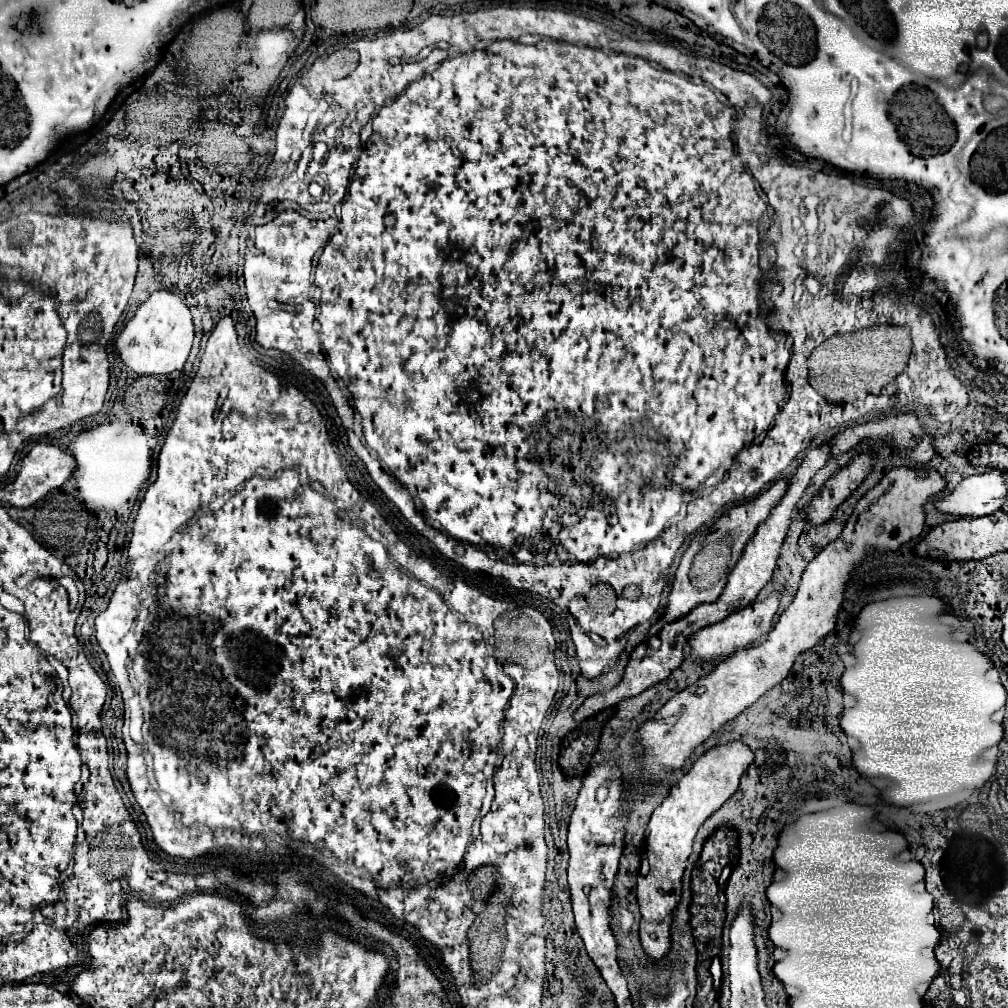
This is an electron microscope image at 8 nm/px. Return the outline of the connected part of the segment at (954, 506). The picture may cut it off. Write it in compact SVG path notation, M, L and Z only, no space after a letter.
M990 470L964 478L956 490L936 502L936 508L954 516L988 516L1002 508L1006 500L1006 482L1002 470Z

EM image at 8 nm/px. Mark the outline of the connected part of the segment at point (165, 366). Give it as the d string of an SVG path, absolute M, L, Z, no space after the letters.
M158 290L146 302L142 302L122 334L116 338L114 346L122 362L138 376L162 376L182 370L192 348L192 338L194 326L190 308L176 294L168 290Z

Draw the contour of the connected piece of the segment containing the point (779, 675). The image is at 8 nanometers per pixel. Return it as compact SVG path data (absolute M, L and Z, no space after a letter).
M900 466L890 470L872 490L868 490L858 500L848 524L844 526L844 532L840 534L840 540L828 544L828 548L820 550L818 556L808 564L792 604L780 614L780 620L768 638L760 646L738 650L736 656L720 662L710 674L698 678L696 684L670 698L652 720L646 720L638 728L636 740L644 748L642 756L638 758L642 770L640 778L650 784L664 782L666 774L670 770L680 770L704 740L718 732L726 722L734 720L764 692L780 684L788 676L796 656L810 650L834 630L836 614L842 606L842 594L850 572L858 562L864 560L866 550L898 550L908 540L920 536L926 518L924 504L930 496L936 496L944 488L946 482L938 470Z

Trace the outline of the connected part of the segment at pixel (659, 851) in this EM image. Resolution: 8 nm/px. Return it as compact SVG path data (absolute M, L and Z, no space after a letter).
M730 742L728 746L716 746L708 750L692 768L672 786L668 798L654 810L646 828L646 858L650 870L646 876L638 876L638 906L640 906L640 944L648 958L660 960L670 950L670 926L674 908L682 894L682 874L686 860L692 854L692 842L702 822L714 814L736 790L744 770L752 764L754 754L742 742Z

